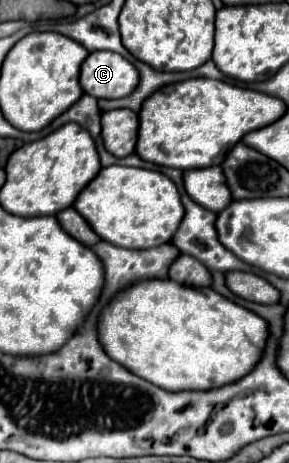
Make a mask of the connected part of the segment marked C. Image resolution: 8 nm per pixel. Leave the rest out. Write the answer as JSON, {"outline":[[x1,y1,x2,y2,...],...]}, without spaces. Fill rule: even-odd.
{"outline":[[94,51,80,67,80,85,98,99,108,99,108,95,126,97,138,85,138,71,114,51]]}

